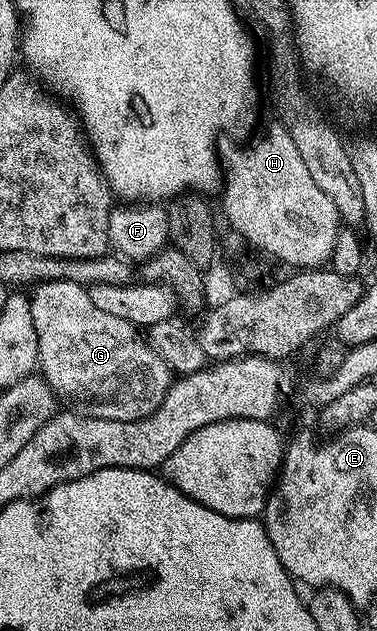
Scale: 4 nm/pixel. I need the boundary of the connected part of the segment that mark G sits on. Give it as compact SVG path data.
M43 282L34 284L31 291L29 306L39 339L39 373L48 382L58 402L65 404L66 401L69 404L66 406L74 413L120 421L143 419L163 403L175 377L167 363L155 355L138 326L127 323L127 319L99 311L99 307L91 303L88 288L79 283Z

